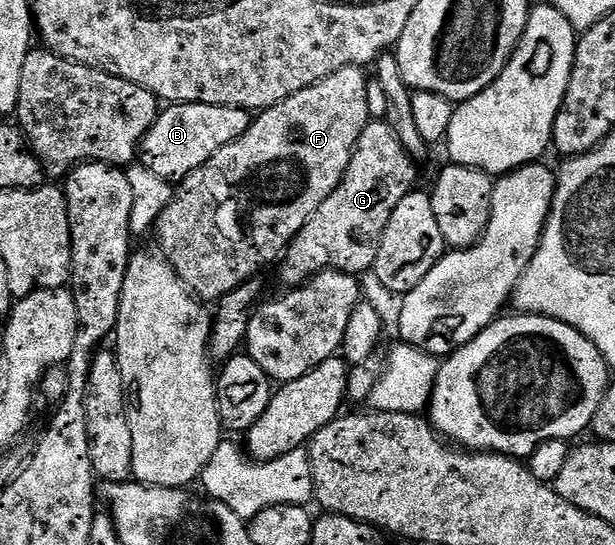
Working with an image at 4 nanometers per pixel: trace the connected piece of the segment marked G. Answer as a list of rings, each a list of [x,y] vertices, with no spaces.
[[[381,119],[370,120],[369,126],[359,135],[359,143],[351,155],[351,163],[335,191],[319,203],[319,207],[309,216],[303,231],[295,235],[284,254],[281,265],[281,281],[285,287],[296,287],[310,281],[316,273],[325,269],[337,269],[341,273],[362,275],[372,270],[375,255],[379,255],[379,239],[383,239],[383,231],[387,231],[387,223],[391,223],[391,211],[399,207],[403,198],[414,192],[417,181],[418,162],[414,161],[407,151],[403,151],[403,143],[391,131],[388,123]]]

